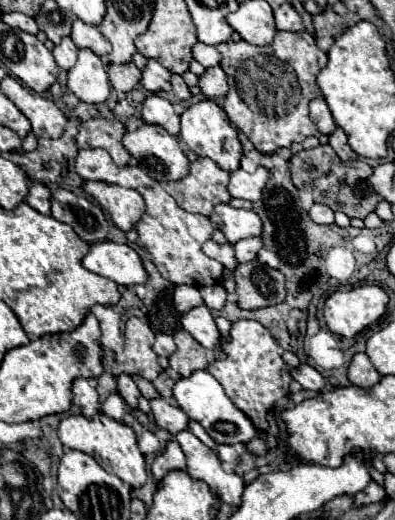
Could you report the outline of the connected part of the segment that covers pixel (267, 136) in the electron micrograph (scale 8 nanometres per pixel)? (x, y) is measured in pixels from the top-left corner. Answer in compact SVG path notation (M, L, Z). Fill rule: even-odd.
M277 32L271 46L253 46L245 40L223 42L217 46L221 52L221 68L229 76L229 92L225 96L225 112L261 154L273 154L279 148L289 148L293 142L303 142L307 136L319 136L319 130L309 118L309 102L319 98L317 74L327 66L327 54L317 48L309 32Z

